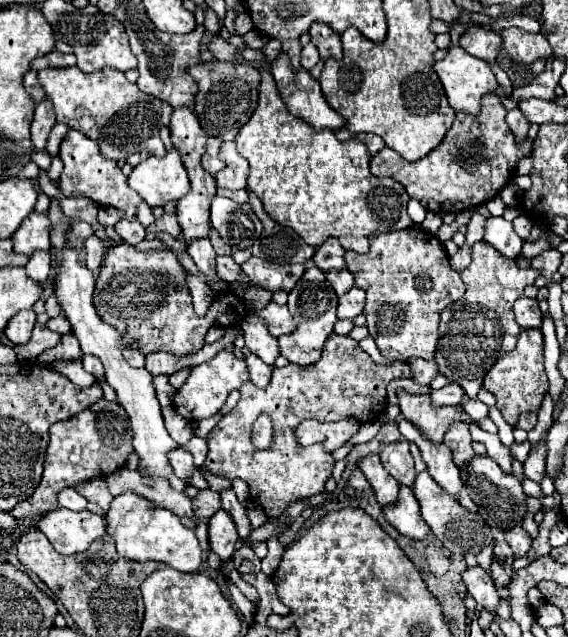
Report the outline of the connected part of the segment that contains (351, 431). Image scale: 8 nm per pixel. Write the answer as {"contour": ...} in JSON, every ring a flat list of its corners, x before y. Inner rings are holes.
{"contour":[[306,418,296,426,296,440,300,446,310,446,314,442,322,442,328,452,344,446,360,428,356,418,342,418,336,422,318,422,314,418]]}

